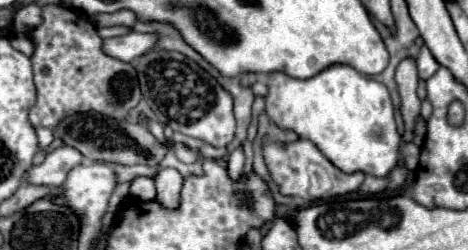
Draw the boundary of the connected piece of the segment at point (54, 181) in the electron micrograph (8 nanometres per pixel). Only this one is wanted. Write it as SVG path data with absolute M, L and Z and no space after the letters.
M56 147L46 155L46 159L40 165L30 167L26 183L30 185L46 185L50 189L60 187L68 175L68 171L76 165L80 165L84 157L72 149L72 147Z

